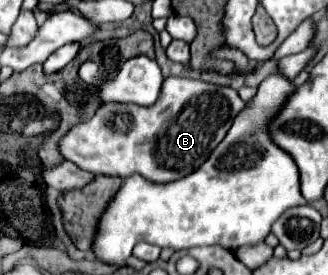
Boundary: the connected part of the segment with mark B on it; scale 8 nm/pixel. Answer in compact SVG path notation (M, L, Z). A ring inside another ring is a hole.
M169 76L163 80L161 94L155 104L143 108L137 104L101 104L95 116L87 122L81 122L73 126L61 140L59 140L59 152L63 158L71 160L85 172L93 174L105 174L105 176L131 176L141 174L151 182L163 184L171 180L179 180L193 170L197 170L209 154L217 148L217 144L227 136L235 116L245 108L245 102L239 98L237 90L231 86L219 86L211 84L199 78L181 78L181 76Z

